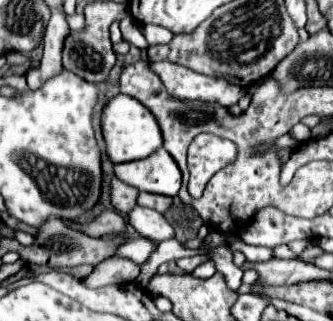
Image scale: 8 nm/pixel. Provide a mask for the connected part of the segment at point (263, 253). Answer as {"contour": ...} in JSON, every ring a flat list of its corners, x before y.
{"contour":[[237,239,233,245,231,245,233,251,243,251,243,255,247,257,247,261,267,261,273,257,273,249,267,249,267,247,253,247,253,245,247,245,243,243,241,239]]}

